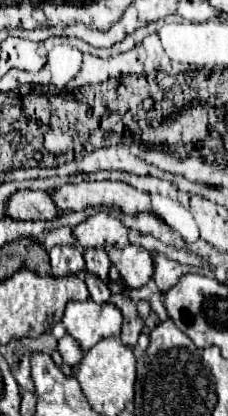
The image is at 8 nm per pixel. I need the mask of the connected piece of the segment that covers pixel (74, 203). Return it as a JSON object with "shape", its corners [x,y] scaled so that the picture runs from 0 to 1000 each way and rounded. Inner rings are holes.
{"shape":[[[346,438],[346,442],[276,442],[241,452],[224,481],[241,500],[268,510],[364,505],[399,495],[504,495],[557,514],[662,510],[654,471],[601,462],[583,447],[548,438]]]}

